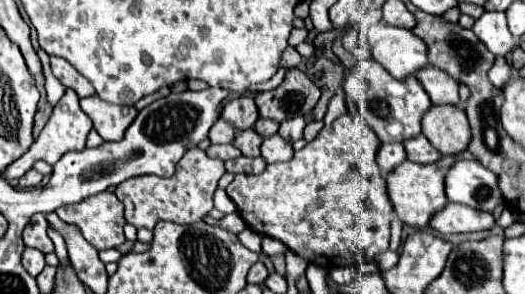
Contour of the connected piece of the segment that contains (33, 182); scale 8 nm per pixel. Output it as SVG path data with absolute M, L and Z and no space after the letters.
M31 169L29 173L25 173L21 179L19 179L19 187L37 187L41 183L43 175L37 173L35 169Z

